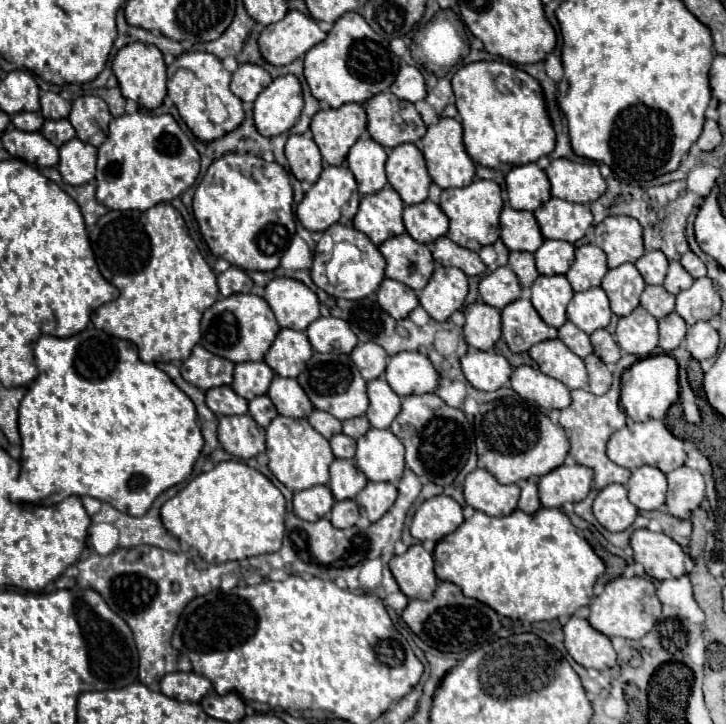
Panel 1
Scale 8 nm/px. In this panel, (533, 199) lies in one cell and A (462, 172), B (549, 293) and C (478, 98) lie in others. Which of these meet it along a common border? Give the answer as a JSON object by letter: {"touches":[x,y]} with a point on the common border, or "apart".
{"A":"apart","B":"apart","C":{"touches":[520,165]}}

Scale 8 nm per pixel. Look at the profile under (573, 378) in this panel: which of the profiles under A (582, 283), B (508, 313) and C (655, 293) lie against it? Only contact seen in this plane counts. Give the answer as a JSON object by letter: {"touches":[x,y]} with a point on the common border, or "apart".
{"A":"apart","B":{"touches":[542,341]},"C":"apart"}

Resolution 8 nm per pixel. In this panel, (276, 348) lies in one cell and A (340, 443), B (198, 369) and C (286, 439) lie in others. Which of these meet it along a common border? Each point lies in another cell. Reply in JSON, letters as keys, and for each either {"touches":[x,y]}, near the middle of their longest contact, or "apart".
{"A":"apart","B":"apart","C":"apart"}

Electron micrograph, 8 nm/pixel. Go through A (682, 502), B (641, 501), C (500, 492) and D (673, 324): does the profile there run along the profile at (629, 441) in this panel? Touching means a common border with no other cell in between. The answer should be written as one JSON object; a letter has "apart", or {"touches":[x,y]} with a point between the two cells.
{"A":{"touches":[675,469]},"B":{"touches":[651,465]},"C":"apart","D":"apart"}

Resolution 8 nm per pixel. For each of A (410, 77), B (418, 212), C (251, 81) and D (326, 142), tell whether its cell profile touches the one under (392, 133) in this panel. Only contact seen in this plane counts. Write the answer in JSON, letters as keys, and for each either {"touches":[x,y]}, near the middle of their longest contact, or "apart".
{"A":{"touches":[399,97]},"B":"apart","C":"apart","D":{"touches":[366,118]}}

